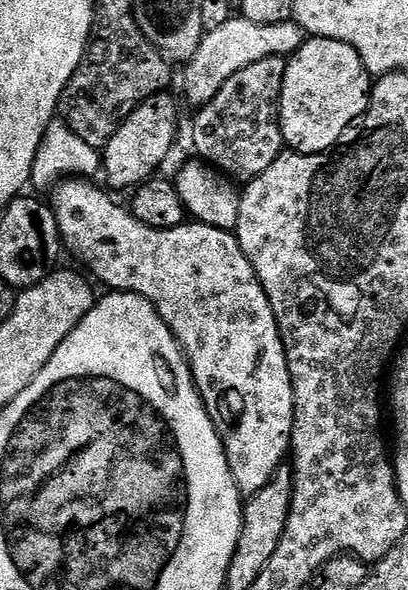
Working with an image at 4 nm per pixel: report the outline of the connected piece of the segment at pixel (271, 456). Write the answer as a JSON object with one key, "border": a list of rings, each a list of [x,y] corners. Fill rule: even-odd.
{"border":[[[65,178],[63,182],[59,183],[51,191],[50,197],[52,197],[52,202],[50,201],[50,209],[52,215],[56,217],[56,230],[58,231],[59,237],[60,234],[64,237],[64,242],[69,246],[70,249],[73,250],[74,253],[77,254],[78,257],[81,258],[82,261],[88,262],[88,266],[90,269],[96,273],[95,281],[102,285],[108,286],[109,291],[112,292],[131,292],[135,297],[144,299],[145,303],[151,305],[154,313],[165,322],[165,324],[170,328],[170,332],[176,338],[176,341],[179,342],[181,350],[184,352],[185,358],[188,360],[189,367],[192,372],[192,381],[196,383],[196,391],[200,393],[200,399],[204,402],[204,407],[208,409],[208,415],[212,418],[212,423],[214,424],[214,428],[218,432],[218,436],[222,440],[222,444],[224,445],[224,451],[226,452],[226,456],[228,457],[228,463],[230,464],[230,472],[234,476],[234,484],[239,488],[241,495],[251,496],[253,494],[257,494],[258,492],[262,492],[262,488],[266,488],[266,484],[270,484],[270,480],[274,476],[274,472],[281,466],[281,464],[289,457],[290,447],[292,445],[292,425],[294,424],[294,392],[292,391],[292,377],[290,376],[290,372],[288,371],[288,361],[286,360],[286,352],[284,351],[284,341],[280,339],[280,329],[278,328],[278,324],[276,323],[276,313],[272,310],[272,305],[270,304],[270,300],[266,296],[266,292],[262,288],[262,284],[258,280],[258,276],[254,272],[254,268],[250,264],[250,260],[246,260],[246,256],[242,252],[242,248],[238,244],[238,240],[236,239],[235,233],[229,232],[227,230],[219,230],[218,228],[214,228],[213,226],[207,226],[206,224],[202,224],[201,222],[192,220],[187,224],[180,225],[178,227],[170,228],[169,230],[159,230],[158,228],[148,227],[146,224],[136,219],[133,216],[131,209],[119,206],[118,203],[115,202],[114,199],[111,198],[113,195],[111,193],[103,194],[102,191],[99,190],[98,187],[95,186],[95,181],[85,180],[82,178]]]}

